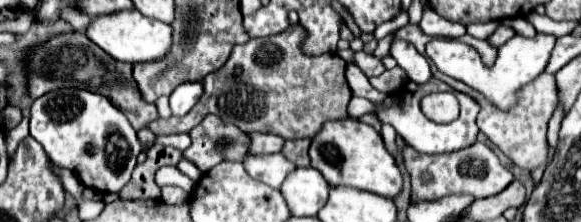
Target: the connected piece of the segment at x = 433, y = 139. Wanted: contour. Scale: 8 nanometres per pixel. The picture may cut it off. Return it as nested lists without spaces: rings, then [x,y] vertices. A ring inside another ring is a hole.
[[[433,77],[427,85],[417,85],[417,83],[409,81],[409,83],[405,83],[405,87],[401,89],[399,99],[401,99],[401,105],[399,105],[399,107],[381,109],[381,111],[377,111],[377,117],[379,117],[381,123],[389,123],[389,125],[405,139],[405,143],[407,143],[409,147],[413,147],[415,151],[427,153],[427,155],[453,153],[453,151],[465,149],[465,147],[469,147],[469,145],[473,145],[473,143],[477,141],[479,129],[477,129],[475,119],[477,119],[477,113],[479,113],[479,105],[477,105],[471,97],[467,97],[467,95],[455,91],[451,85],[447,85],[447,83],[443,83],[443,81],[435,79],[435,77]],[[423,89],[425,89],[425,93],[441,93],[441,91],[453,93],[453,95],[459,99],[461,115],[459,115],[453,123],[447,123],[447,125],[439,125],[439,123],[429,121],[429,119],[421,113],[421,107],[419,107],[419,103],[421,103],[421,99],[423,99]]]

